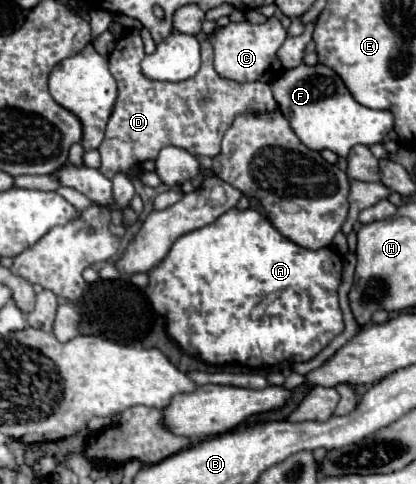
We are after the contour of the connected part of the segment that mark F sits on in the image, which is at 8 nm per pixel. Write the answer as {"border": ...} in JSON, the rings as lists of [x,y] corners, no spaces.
{"border":[[[300,64],[282,72],[282,76],[272,82],[272,94],[280,106],[282,116],[290,122],[290,128],[300,138],[300,142],[316,152],[332,150],[340,158],[348,158],[352,146],[356,144],[382,144],[394,126],[392,112],[370,110],[358,104],[344,86],[342,78],[324,64]]]}

